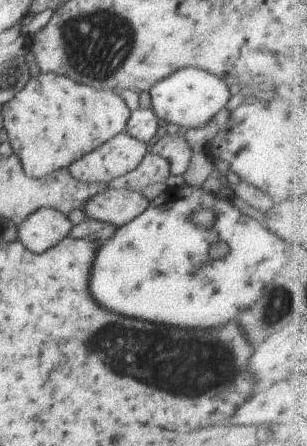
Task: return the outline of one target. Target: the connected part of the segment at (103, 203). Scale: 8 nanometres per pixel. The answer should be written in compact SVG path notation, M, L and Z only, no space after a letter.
M113 188L95 194L85 201L83 213L96 219L121 227L149 207L150 201L141 192L130 188Z

